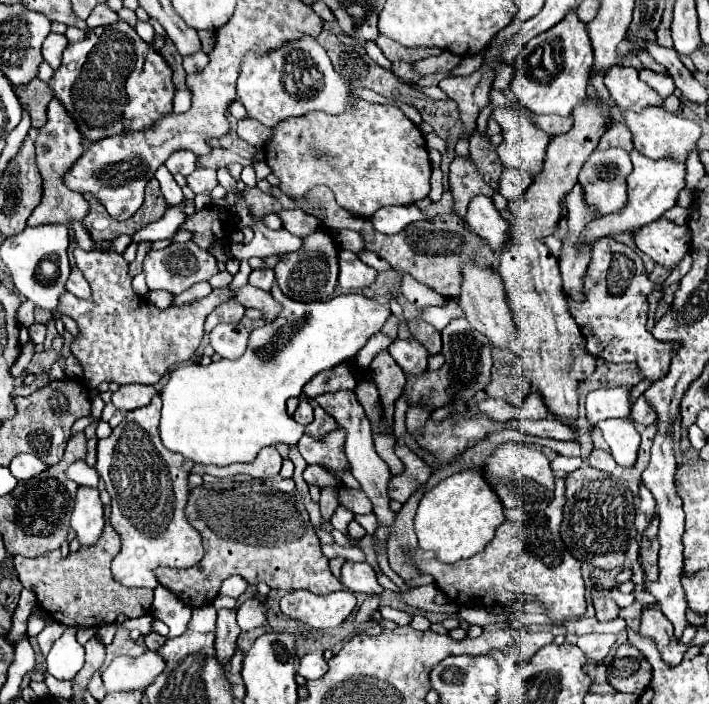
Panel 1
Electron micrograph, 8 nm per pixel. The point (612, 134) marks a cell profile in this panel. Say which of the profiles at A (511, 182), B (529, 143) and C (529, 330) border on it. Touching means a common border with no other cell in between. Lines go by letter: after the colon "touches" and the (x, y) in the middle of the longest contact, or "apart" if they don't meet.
A: apart
B: apart
C: touches (602, 135)

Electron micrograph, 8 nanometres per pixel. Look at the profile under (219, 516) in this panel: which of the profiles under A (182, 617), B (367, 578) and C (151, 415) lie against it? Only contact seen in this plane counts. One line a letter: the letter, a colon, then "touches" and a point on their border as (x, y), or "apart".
A: touches (175, 596)
B: touches (342, 584)
C: touches (200, 540)

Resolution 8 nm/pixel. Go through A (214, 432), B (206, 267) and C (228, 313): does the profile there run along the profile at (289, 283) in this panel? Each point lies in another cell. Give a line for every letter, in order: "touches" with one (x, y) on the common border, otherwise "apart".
A: touches (299, 300)
B: apart
C: apart

